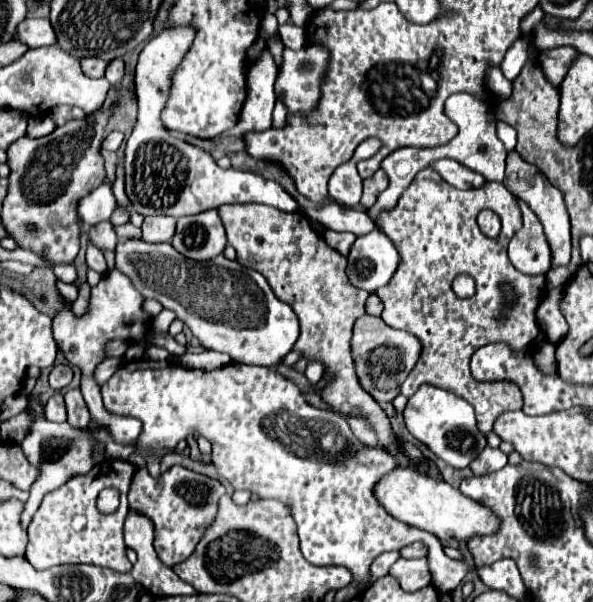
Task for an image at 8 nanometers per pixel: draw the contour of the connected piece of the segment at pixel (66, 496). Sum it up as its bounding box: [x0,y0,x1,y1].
[28,459,134,573]

